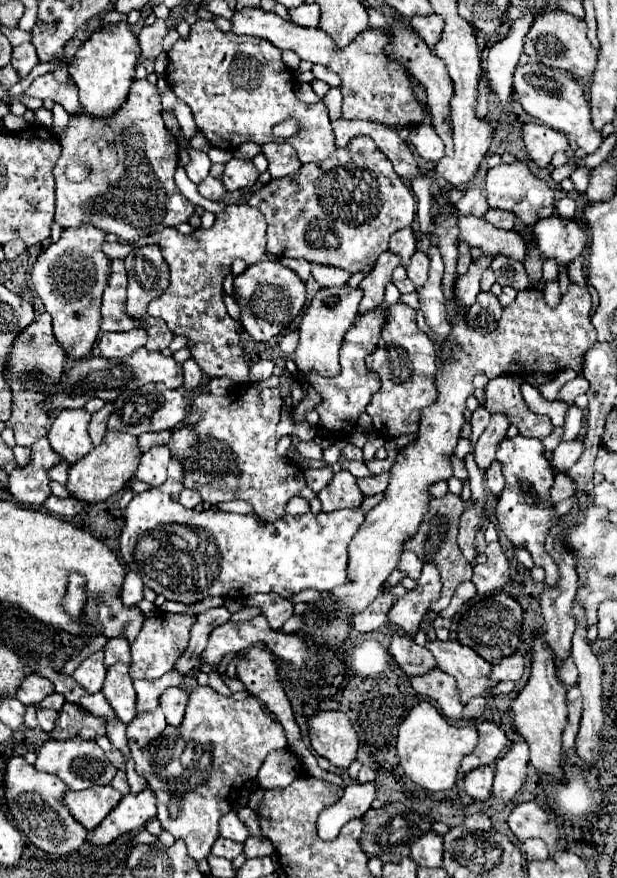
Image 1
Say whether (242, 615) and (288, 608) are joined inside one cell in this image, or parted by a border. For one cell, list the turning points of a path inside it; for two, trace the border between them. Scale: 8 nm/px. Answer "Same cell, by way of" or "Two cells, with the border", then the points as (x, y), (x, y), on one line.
Two cells, with the border (246, 605), (259, 607), (261, 609), (261, 614)

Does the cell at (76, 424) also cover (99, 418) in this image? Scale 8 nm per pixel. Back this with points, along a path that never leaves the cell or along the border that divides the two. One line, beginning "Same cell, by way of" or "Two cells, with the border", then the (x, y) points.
Two cells, with the border (92, 414), (92, 418), (90, 419), (90, 422), (87, 426), (87, 430), (93, 448)

